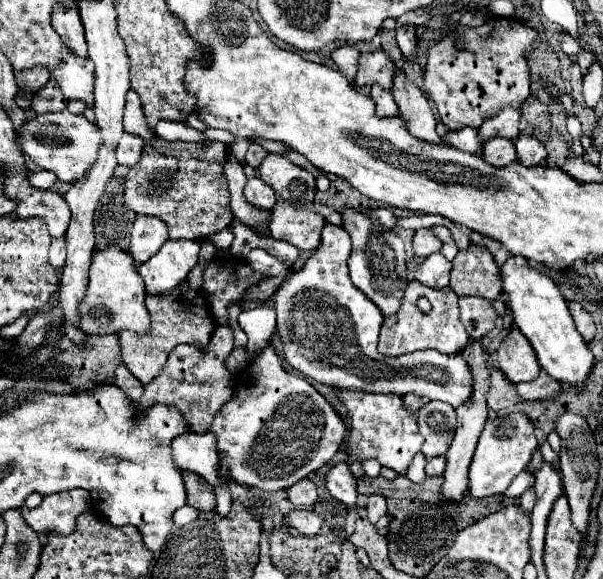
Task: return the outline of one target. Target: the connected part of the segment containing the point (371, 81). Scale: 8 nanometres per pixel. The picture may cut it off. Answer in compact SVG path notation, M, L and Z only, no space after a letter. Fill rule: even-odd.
M372 51L372 53L362 53L360 55L360 65L358 65L358 75L354 79L356 87L364 85L380 85L382 89L390 91L394 75L398 73L396 61L386 53L386 51Z

